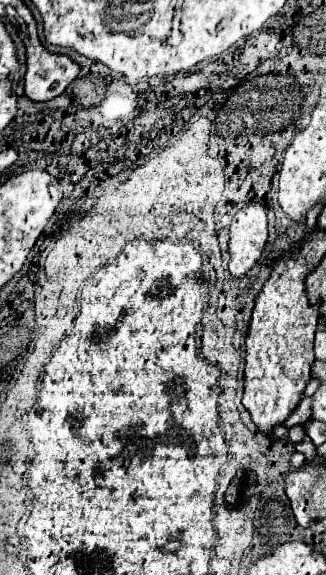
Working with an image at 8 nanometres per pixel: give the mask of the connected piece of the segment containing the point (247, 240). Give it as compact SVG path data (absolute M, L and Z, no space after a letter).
M250 204L236 212L230 224L230 262L228 270L234 278L244 276L262 256L268 238L266 210L262 204Z

